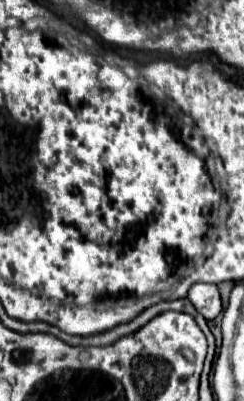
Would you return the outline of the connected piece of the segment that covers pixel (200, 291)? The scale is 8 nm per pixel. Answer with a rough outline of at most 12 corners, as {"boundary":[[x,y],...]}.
{"boundary":[[195,283],[189,301],[207,319],[221,313],[217,285]]}

